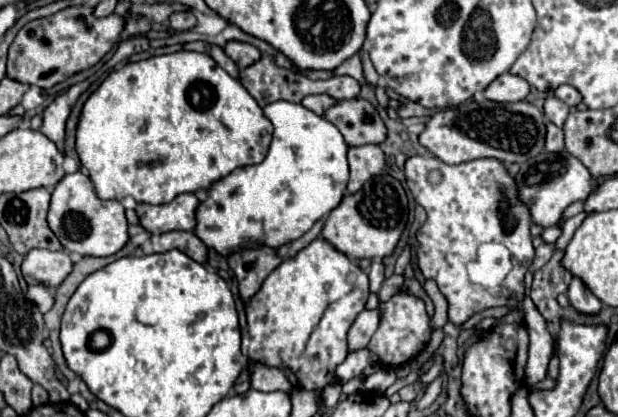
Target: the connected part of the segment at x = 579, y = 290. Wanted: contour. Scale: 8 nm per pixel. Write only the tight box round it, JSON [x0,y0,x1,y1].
[568,279,602,315]

